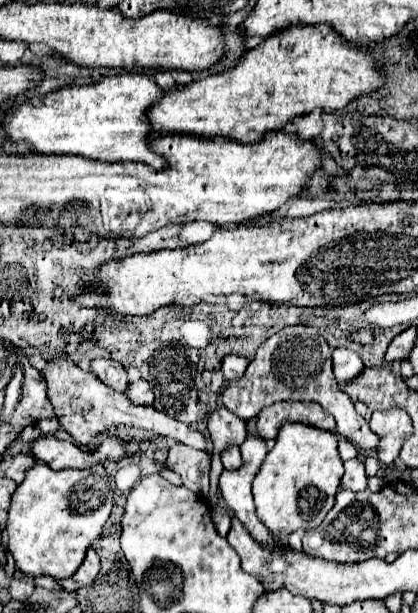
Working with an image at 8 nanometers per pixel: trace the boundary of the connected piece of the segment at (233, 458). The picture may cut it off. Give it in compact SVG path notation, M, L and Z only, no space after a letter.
M230 447L226 451L222 451L222 463L224 463L224 469L240 469L244 465L242 457L240 457L240 449L238 447Z

